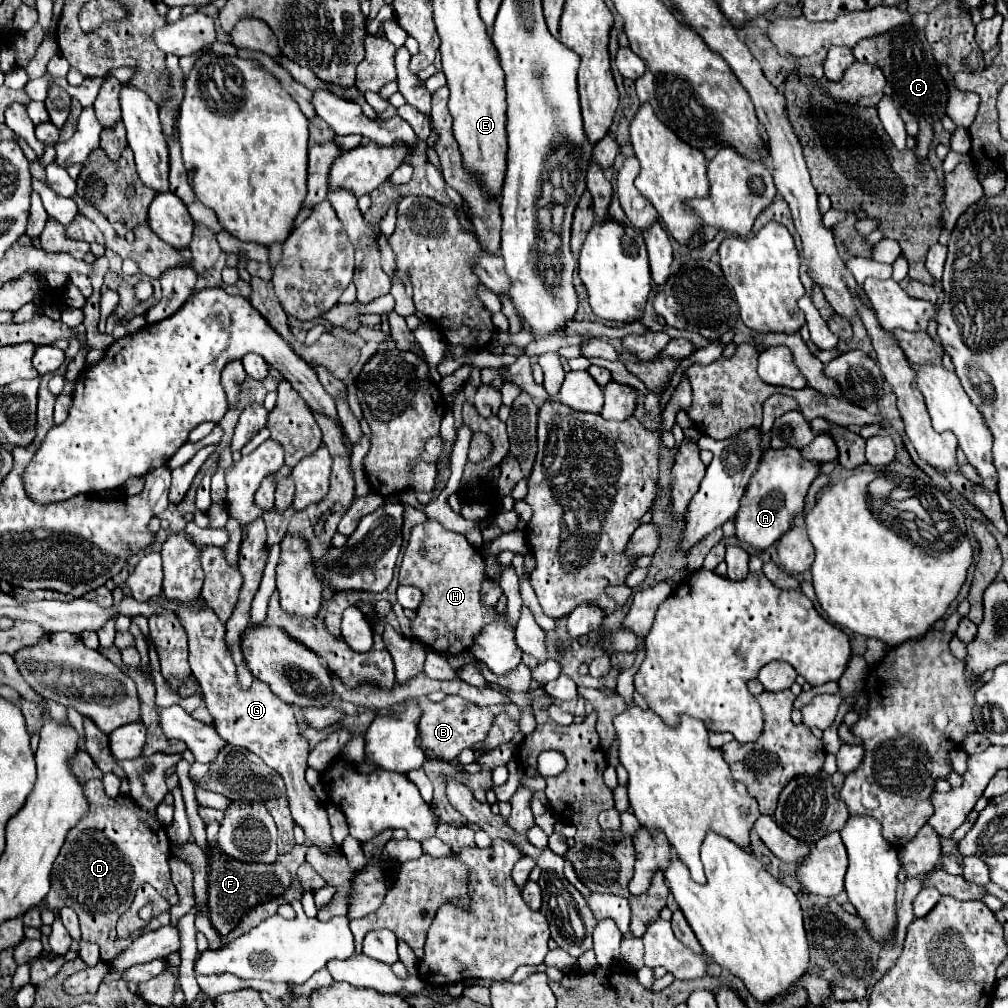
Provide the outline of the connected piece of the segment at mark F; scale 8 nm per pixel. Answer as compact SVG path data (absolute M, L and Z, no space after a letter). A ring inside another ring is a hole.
M212 849L208 863L210 863L210 867L208 867L208 873L210 873L208 905L210 905L212 925L216 927L216 931L220 935L228 935L236 927L242 913L246 913L250 907L282 895L286 891L286 887L290 885L290 873L282 863L248 865L248 863L240 863L240 861L224 857L218 849Z

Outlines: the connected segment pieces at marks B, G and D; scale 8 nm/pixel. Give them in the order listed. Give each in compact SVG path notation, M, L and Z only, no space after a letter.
M448 697L446 701L452 703L432 703L430 699L420 699L422 707L422 719L418 723L420 743L434 755L434 761L450 761L462 749L470 749L472 745L484 741L494 715L500 713L500 709L496 707L478 707L460 697Z
M180 609L178 619L182 621L188 633L188 651L190 651L188 661L192 673L198 677L204 689L206 707L214 717L214 729L218 731L218 735L230 745L244 747L256 753L268 763L268 767L276 769L286 783L292 817L304 829L306 839L310 839L322 851L338 849L330 835L326 807L304 779L304 771L308 767L306 757L310 747L308 739L298 731L292 707L286 701L280 701L262 681L254 679L250 689L240 687L232 651L230 645L226 643L226 625L216 617L216 613L212 613L210 609L200 609L200 611Z
M100 779L84 783L84 793L90 811L68 833L64 847L54 861L50 875L52 889L38 909L58 911L64 905L72 907L80 919L82 941L98 943L102 961L112 961L112 957L118 957L122 949L132 943L132 937L118 939L116 921L132 905L138 885L150 883L170 901L170 905L178 903L178 893L168 867L170 841L154 813L142 811L130 797L108 797Z

